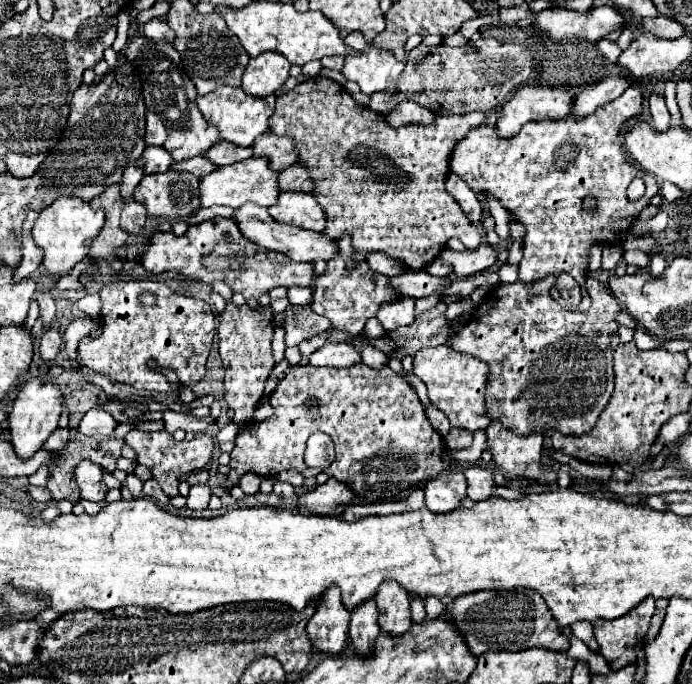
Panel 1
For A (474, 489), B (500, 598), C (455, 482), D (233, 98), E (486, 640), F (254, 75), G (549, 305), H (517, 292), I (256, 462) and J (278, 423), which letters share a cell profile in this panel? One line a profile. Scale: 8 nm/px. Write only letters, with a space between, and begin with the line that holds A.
A
B E
C
D
F
G H
I J

